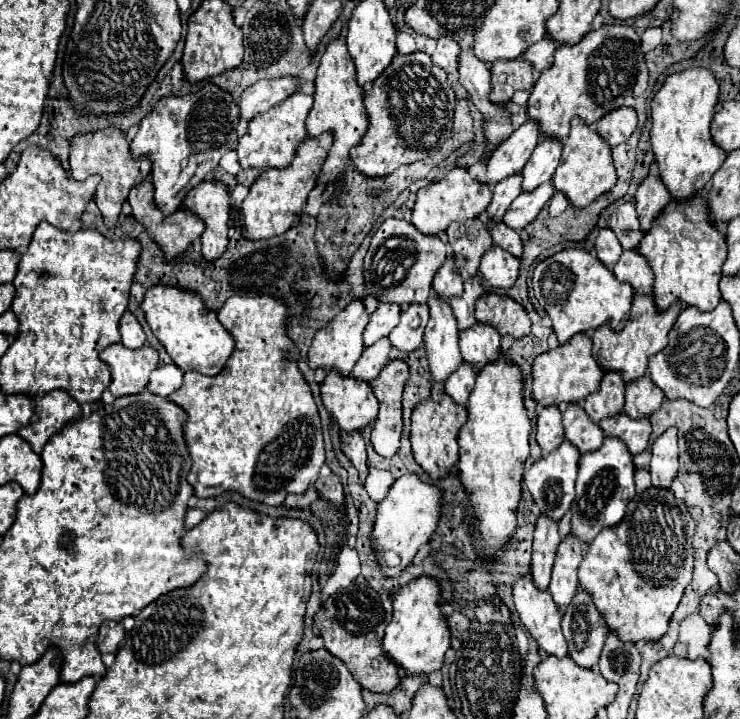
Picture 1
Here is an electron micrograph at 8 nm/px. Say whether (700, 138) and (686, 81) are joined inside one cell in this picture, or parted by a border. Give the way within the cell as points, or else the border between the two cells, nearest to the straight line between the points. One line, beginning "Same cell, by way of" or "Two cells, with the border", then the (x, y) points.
Same cell, by way of (697, 101)

